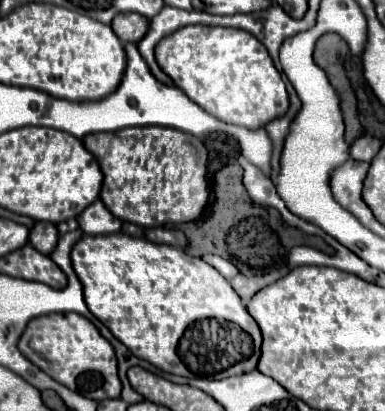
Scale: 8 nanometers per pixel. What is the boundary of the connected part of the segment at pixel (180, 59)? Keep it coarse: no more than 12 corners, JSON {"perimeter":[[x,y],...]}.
{"perimeter":[[187,25],[159,67],[217,119],[259,129],[289,111],[263,43]]}

